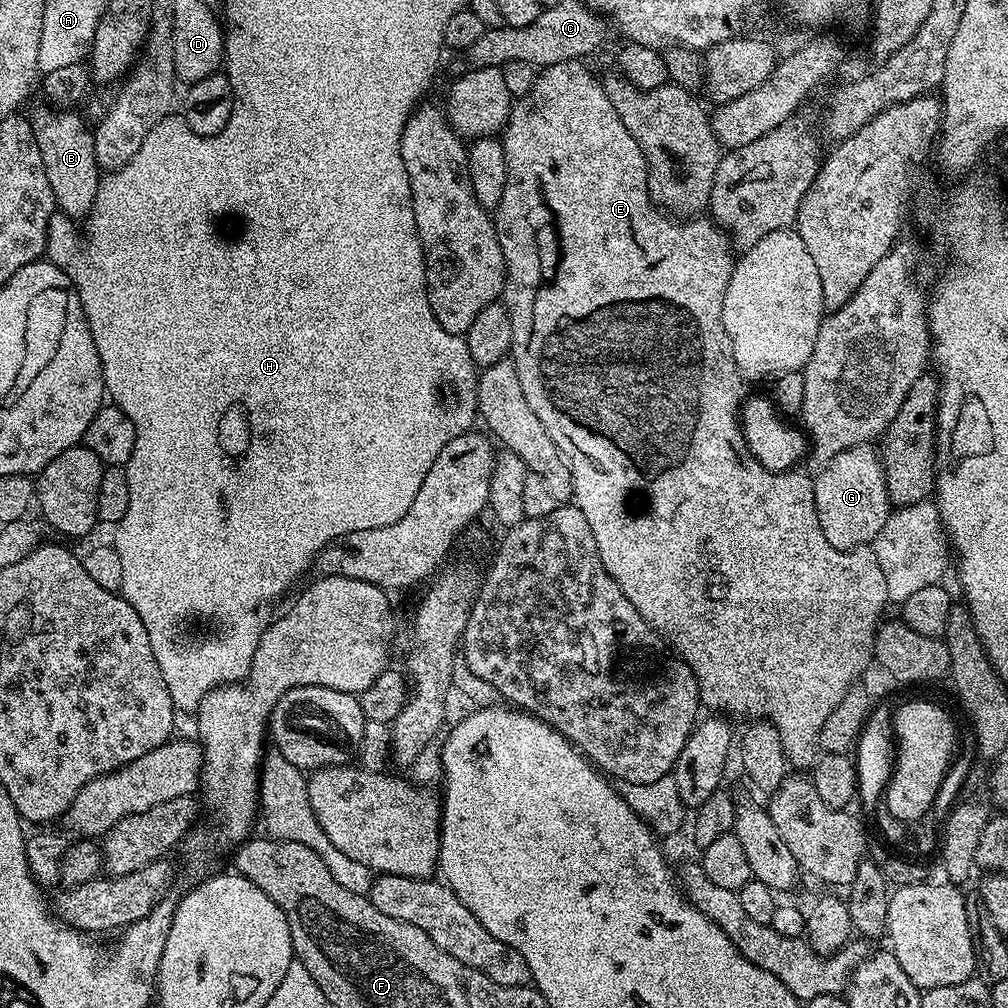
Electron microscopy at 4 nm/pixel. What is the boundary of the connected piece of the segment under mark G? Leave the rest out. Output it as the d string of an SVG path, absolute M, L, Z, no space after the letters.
M859 444L850 450L842 450L842 454L830 458L830 462L819 471L814 476L814 502L826 542L838 550L871 545L894 508L888 501L884 467L877 449Z

